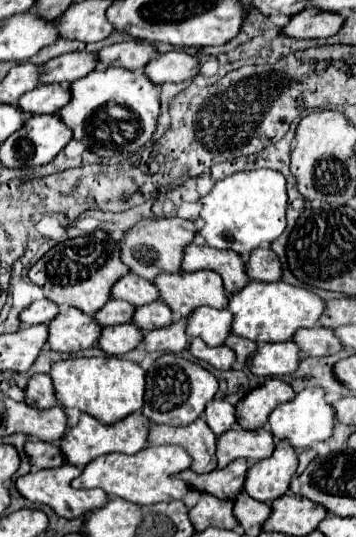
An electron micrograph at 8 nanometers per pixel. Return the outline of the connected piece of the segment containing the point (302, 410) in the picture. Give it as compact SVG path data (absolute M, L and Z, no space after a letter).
M308 387L302 393L298 393L296 399L278 405L268 419L272 437L288 441L296 451L310 447L310 443L314 441L326 441L332 435L334 423L336 423L334 409L324 401L324 391L320 387Z

